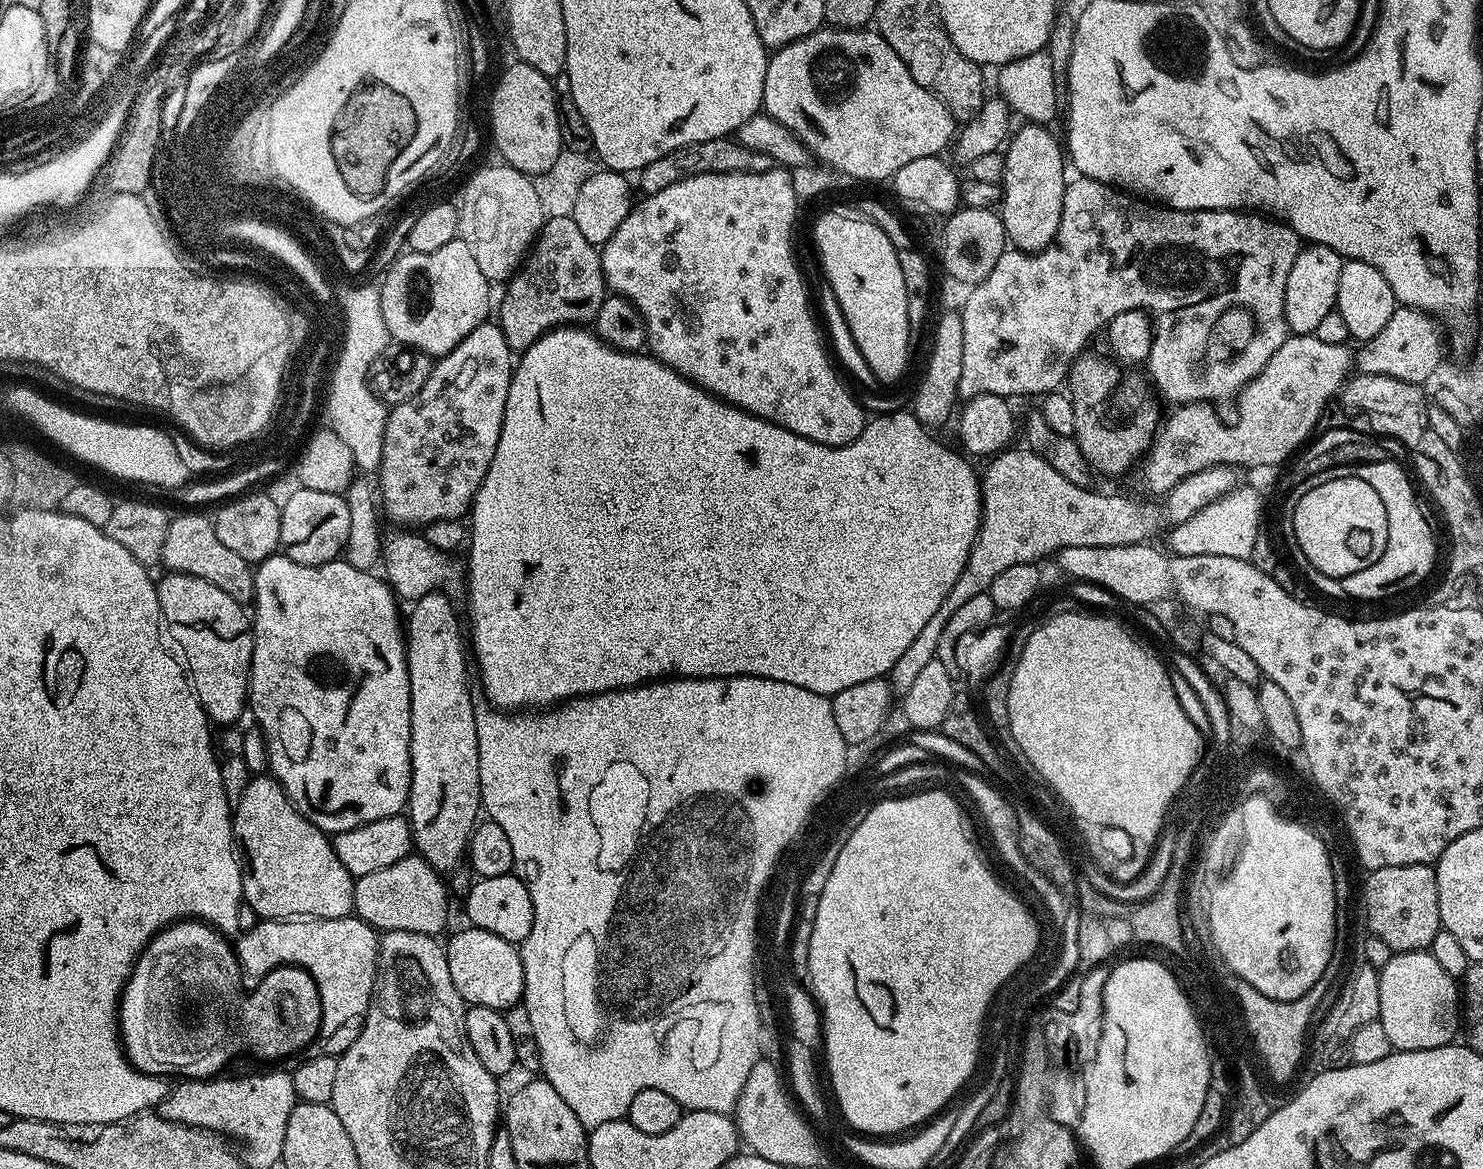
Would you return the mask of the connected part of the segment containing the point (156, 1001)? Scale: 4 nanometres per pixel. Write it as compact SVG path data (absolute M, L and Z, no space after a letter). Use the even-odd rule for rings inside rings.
M185 920L168 925L163 932L156 933L150 943L144 948L144 952L136 960L132 968L132 976L124 986L124 991L120 994L120 1043L124 1045L124 1054L129 1062L133 1064L139 1072L144 1072L147 1076L167 1077L167 1072L177 1072L180 1078L212 1078L221 1071L220 1068L231 1056L236 1056L240 1048L245 1048L252 1056L261 1056L264 1060L280 1060L283 1056L292 1056L296 1051L307 1049L308 1045L315 1040L320 1023L322 1022L322 1002L320 1001L320 991L310 978L310 974L304 968L295 966L276 966L267 976L259 981L260 984L248 998L244 997L244 992L240 989L242 981L242 969L240 959L236 957L235 947L221 933L217 932L211 924L203 923L199 920Z

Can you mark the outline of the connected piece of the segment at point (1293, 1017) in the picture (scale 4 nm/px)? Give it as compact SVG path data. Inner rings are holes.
M1318 978L1318 981L1320 984L1314 982L1314 986L1310 986L1310 990L1302 994L1302 998L1293 1000L1266 998L1266 994L1254 990L1254 986L1250 986L1246 981L1240 984L1240 1000L1244 1000L1244 1012L1248 1012L1248 1024L1252 1024L1252 1033L1256 1040L1259 1040L1260 1052L1267 1059L1267 1064L1271 1065L1271 1071L1275 1073L1275 1077L1283 1077L1287 1082L1293 1079L1296 1067L1304 1056L1304 1048L1306 1052L1310 1025L1317 1015L1316 1007L1320 1003L1323 1005L1329 995L1324 991L1324 984L1328 984L1328 980ZM1312 1015L1314 1015L1313 1020ZM1308 1023L1310 1023L1309 1028Z

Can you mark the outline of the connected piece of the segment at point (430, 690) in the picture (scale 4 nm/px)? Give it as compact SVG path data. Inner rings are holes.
M444 590L432 591L426 594L424 597L420 597L411 605L412 613L407 613L406 616L406 651L408 653L408 673L410 674L410 726L412 727L412 733L410 734L410 758L412 759L412 777L408 780L408 803L406 805L406 819L409 824L412 826L412 842L415 848L415 851L421 856L421 858L427 862L431 868L436 869L437 872L444 874L449 870L456 867L457 864L461 863L465 859L467 850L468 850L468 841L472 838L472 831L476 829L478 821L482 816L482 805L480 802L480 779L478 778L478 730L476 729L476 704L474 699L472 700L472 692L468 689L468 664L470 668L470 660L464 657L464 644L466 648L466 636L460 633L460 620L456 617L456 608L452 605L452 600L450 597L444 593Z

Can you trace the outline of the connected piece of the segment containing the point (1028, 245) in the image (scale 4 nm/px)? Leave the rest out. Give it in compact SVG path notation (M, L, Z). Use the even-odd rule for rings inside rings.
M1031 122L1021 125L1011 133L1003 149L1004 178L998 211L1005 237L1013 249L1040 252L1058 234L1058 222L1062 222L1066 152L1061 141L1060 144L1056 141L1051 127Z

